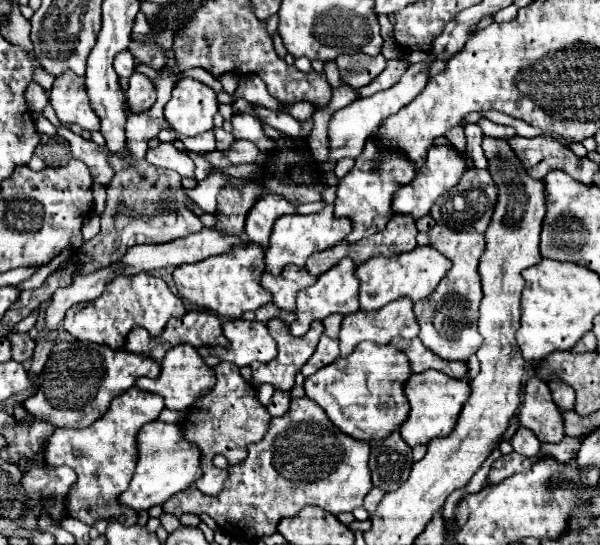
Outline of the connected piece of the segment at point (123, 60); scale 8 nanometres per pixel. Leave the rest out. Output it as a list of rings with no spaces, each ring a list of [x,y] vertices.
[[[124,50],[124,52],[118,52],[118,54],[116,54],[114,70],[116,70],[116,74],[118,74],[118,76],[132,76],[134,64],[136,64],[134,56],[132,56],[128,50]]]

